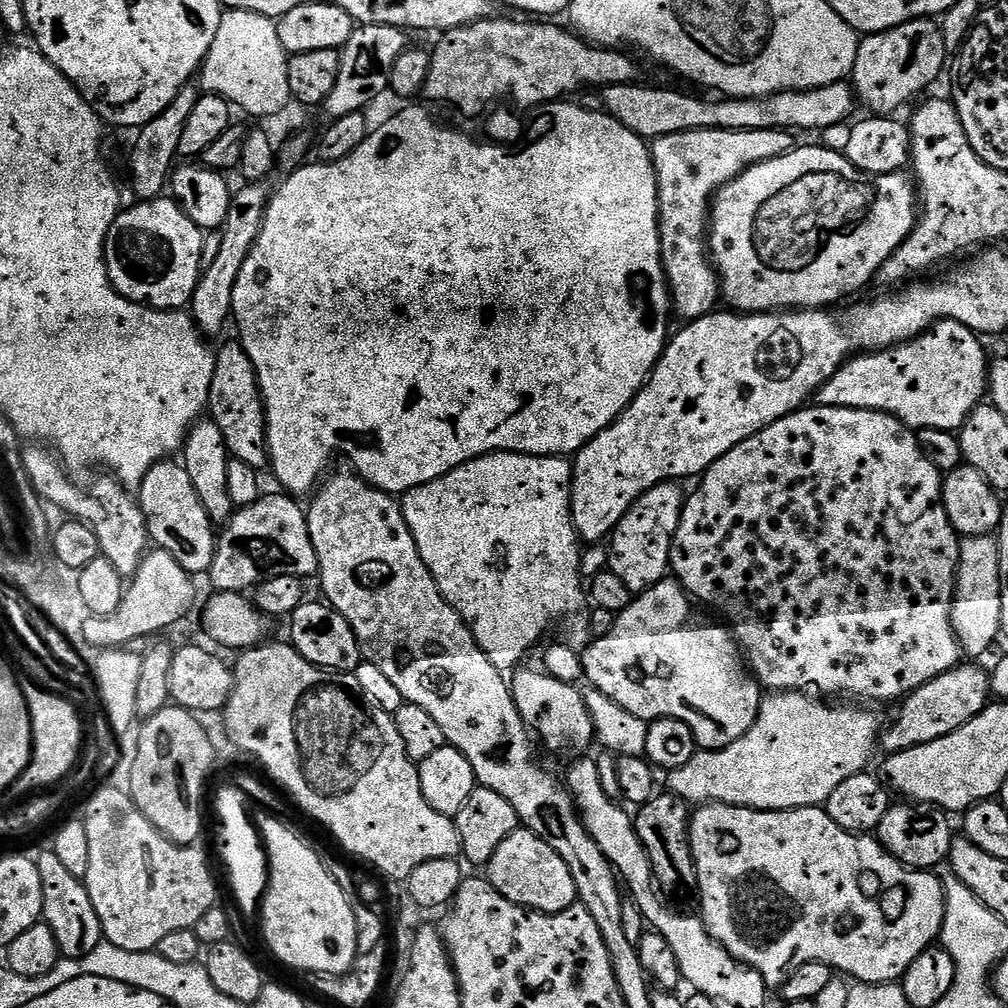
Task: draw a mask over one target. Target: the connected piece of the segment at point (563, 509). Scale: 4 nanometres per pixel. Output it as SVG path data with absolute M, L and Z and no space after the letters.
M491 452L488 456L474 458L434 478L434 482L426 482L422 486L411 488L410 491L403 493L402 507L406 526L410 526L410 534L414 534L418 554L422 554L422 562L426 562L438 590L444 595L448 605L468 623L468 628L474 634L478 646L486 654L486 658L494 662L498 671L511 673L521 663L519 660L547 634L548 627L555 620L560 620L563 616L576 616L580 611L581 613L585 611L586 584L580 574L582 541L576 535L576 527L572 521L572 466L565 457L524 456L520 452Z

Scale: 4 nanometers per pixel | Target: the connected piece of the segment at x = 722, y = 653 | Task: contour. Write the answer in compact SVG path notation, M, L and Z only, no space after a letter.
M665 578L662 582L655 584L650 590L639 593L633 599L632 604L626 606L626 610L618 613L610 634L595 637L591 641L593 644L585 651L583 650L583 679L591 687L597 688L602 694L606 694L607 698L612 699L618 706L624 707L630 714L637 715L638 718L644 719L647 722L660 720L663 716L686 722L686 726L690 726L696 743L701 749L715 750L738 742L738 738L742 738L752 729L754 722L760 718L762 689L759 680L752 675L747 663L742 659L740 646L736 643L731 631L724 626L719 628L716 624L696 625L692 621L692 607L694 607L693 601L690 599L688 593L684 591L683 586L680 585L680 581L675 578Z

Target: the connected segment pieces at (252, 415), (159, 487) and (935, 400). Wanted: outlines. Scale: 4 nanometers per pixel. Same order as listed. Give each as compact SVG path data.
M239 342L224 344L220 349L217 347L214 355L216 365L208 391L207 415L221 430L231 459L246 462L246 466L257 470L267 469L270 464L266 438L268 423L264 417L264 399L260 396L260 383L254 362L250 362L246 350Z
M172 458L159 460L146 474L146 478L142 478L138 489L138 503L146 518L151 543L157 549L172 555L175 562L189 574L207 573L208 567L214 562L218 532L199 501L183 463Z
M939 321L905 344L853 356L821 386L814 397L815 403L825 408L868 408L872 412L891 412L913 430L933 428L956 432L963 428L969 414L980 407L988 391L990 356L984 353L980 340L977 333L958 322Z

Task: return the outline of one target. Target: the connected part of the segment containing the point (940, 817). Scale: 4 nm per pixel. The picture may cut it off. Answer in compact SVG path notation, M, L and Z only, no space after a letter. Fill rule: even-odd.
M896 802L889 808L886 818L882 818L878 829L880 845L895 860L900 860L908 868L934 870L949 859L952 851L954 831L949 813L933 804L915 802Z

